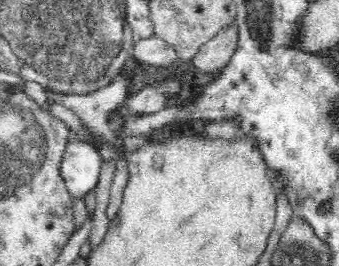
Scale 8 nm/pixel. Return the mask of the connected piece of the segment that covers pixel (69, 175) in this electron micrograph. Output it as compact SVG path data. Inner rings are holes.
M78 137L68 141L61 173L67 191L75 200L85 200L97 188L101 164L103 157L90 141Z

